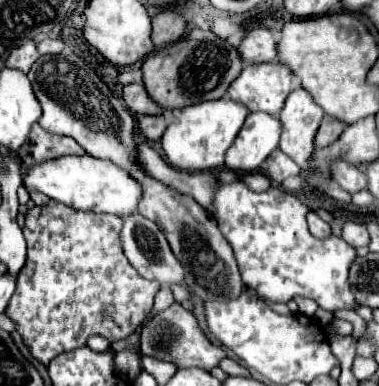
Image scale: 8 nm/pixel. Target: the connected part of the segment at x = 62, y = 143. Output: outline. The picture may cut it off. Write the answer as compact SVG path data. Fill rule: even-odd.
M33 125L29 133L29 141L25 143L25 149L21 149L21 161L25 167L31 167L49 157L83 155L83 153L85 149L81 149L81 145L73 137L53 135L45 131L41 125Z

